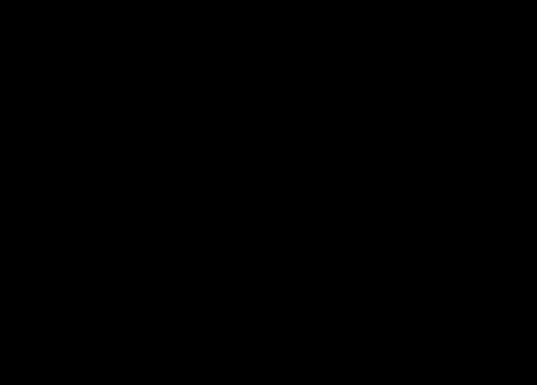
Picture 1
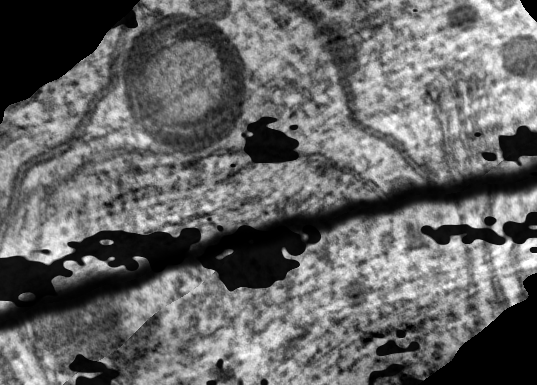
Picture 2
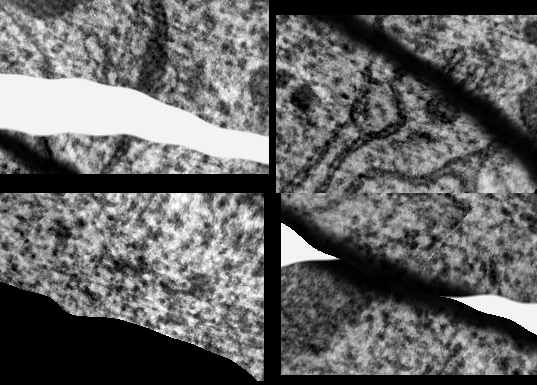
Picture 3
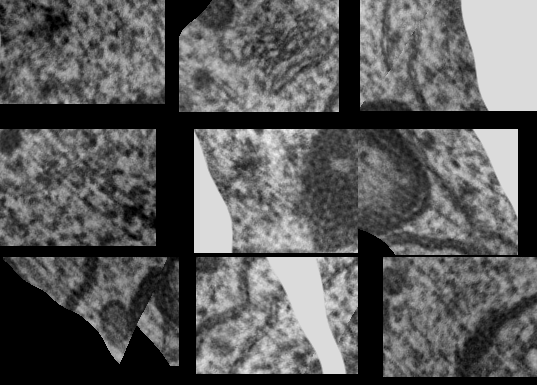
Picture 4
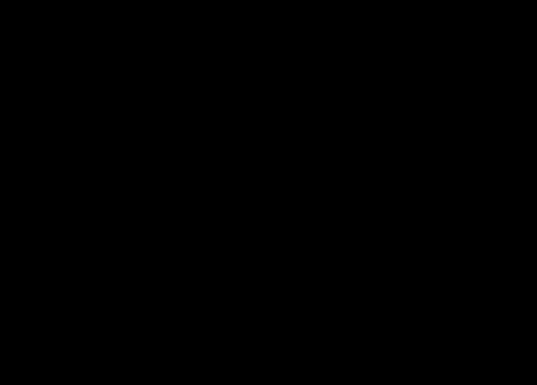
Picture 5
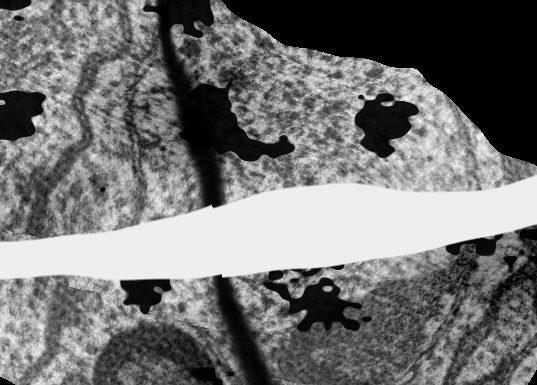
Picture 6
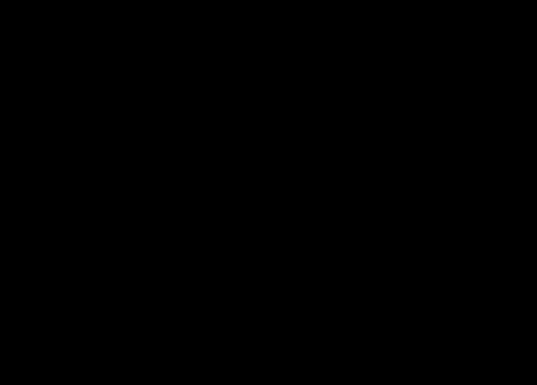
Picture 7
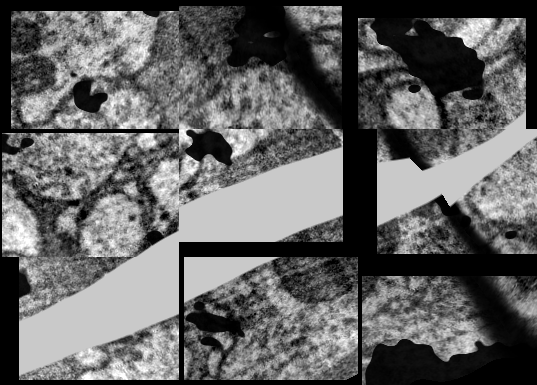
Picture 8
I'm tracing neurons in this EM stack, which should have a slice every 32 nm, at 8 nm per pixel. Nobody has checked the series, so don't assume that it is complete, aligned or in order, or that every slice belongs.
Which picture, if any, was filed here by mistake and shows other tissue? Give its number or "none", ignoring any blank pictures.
8

